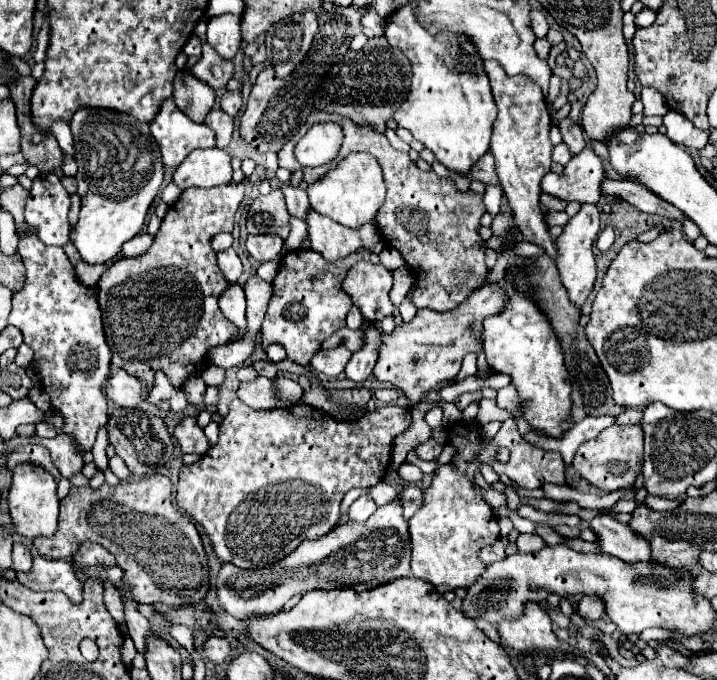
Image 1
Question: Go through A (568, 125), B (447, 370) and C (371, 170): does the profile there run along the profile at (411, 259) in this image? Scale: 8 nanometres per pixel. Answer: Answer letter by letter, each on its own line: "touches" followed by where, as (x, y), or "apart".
A: apart
B: touches (453, 307)
C: touches (382, 177)

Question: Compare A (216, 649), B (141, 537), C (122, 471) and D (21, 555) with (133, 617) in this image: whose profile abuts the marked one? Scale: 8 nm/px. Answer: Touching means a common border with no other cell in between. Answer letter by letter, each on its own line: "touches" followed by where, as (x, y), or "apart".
A: apart
B: touches (131, 595)
C: apart
D: apart

